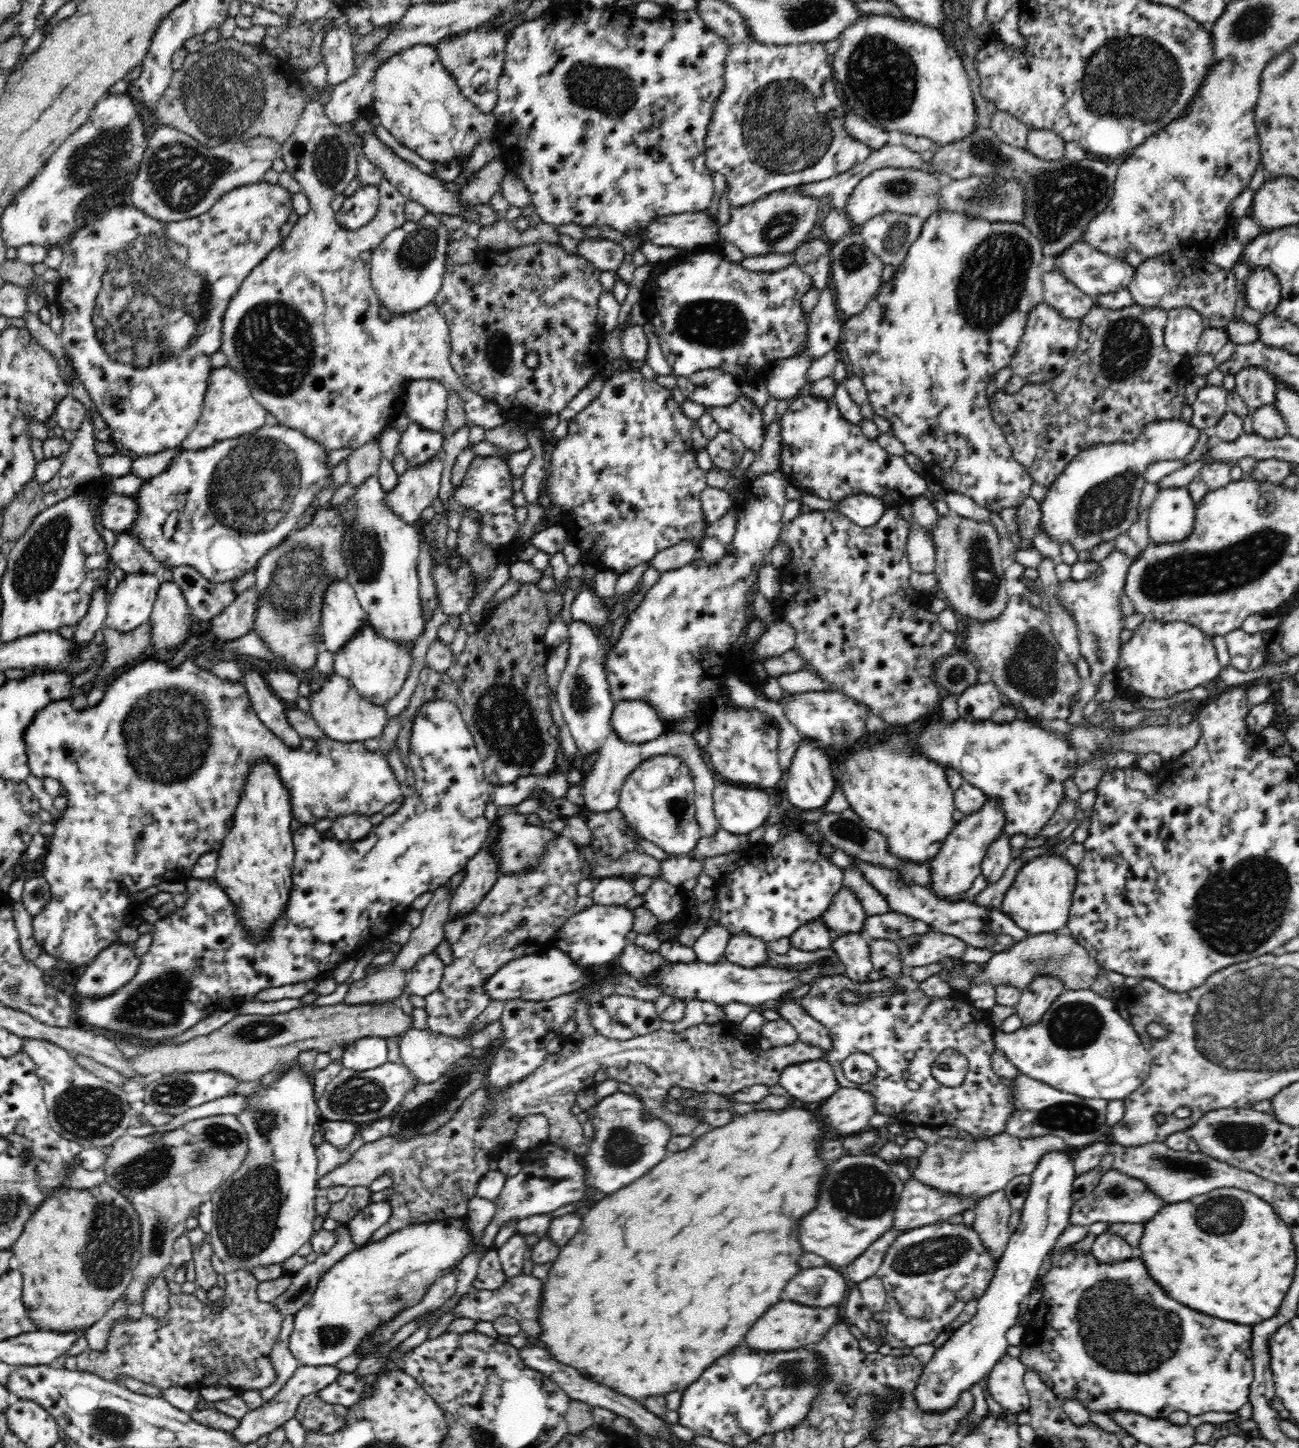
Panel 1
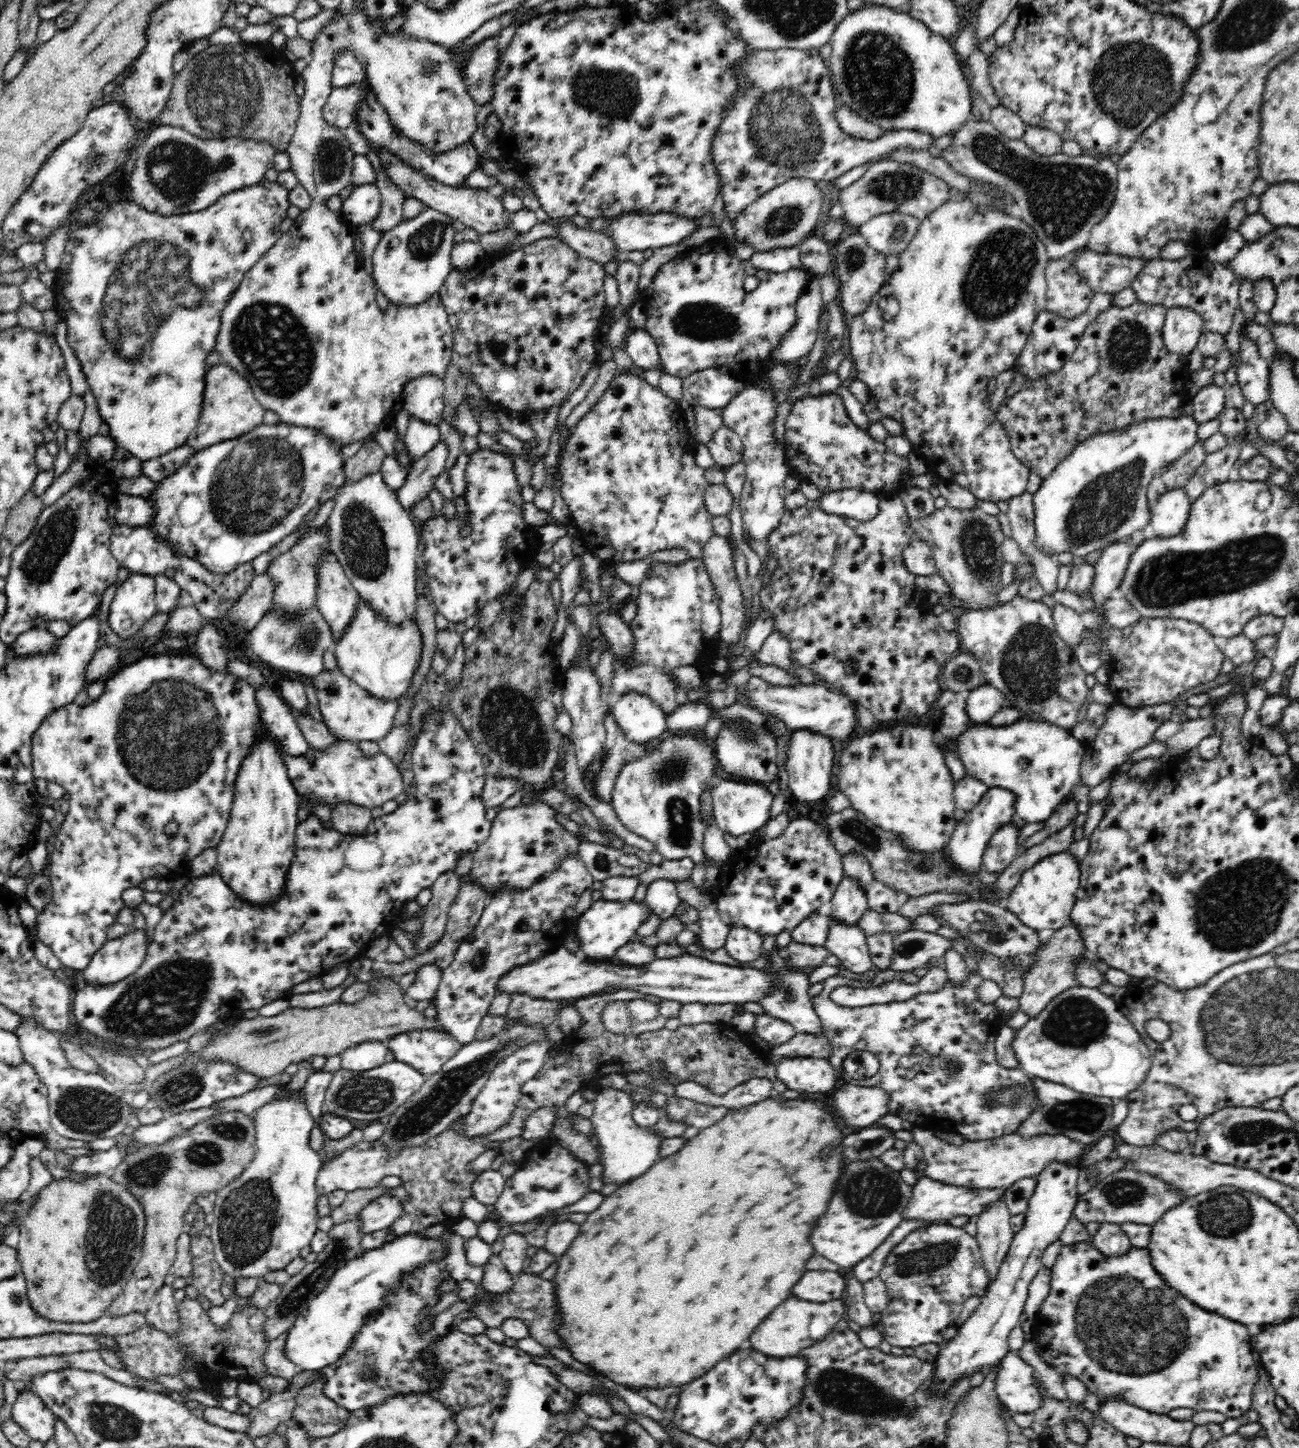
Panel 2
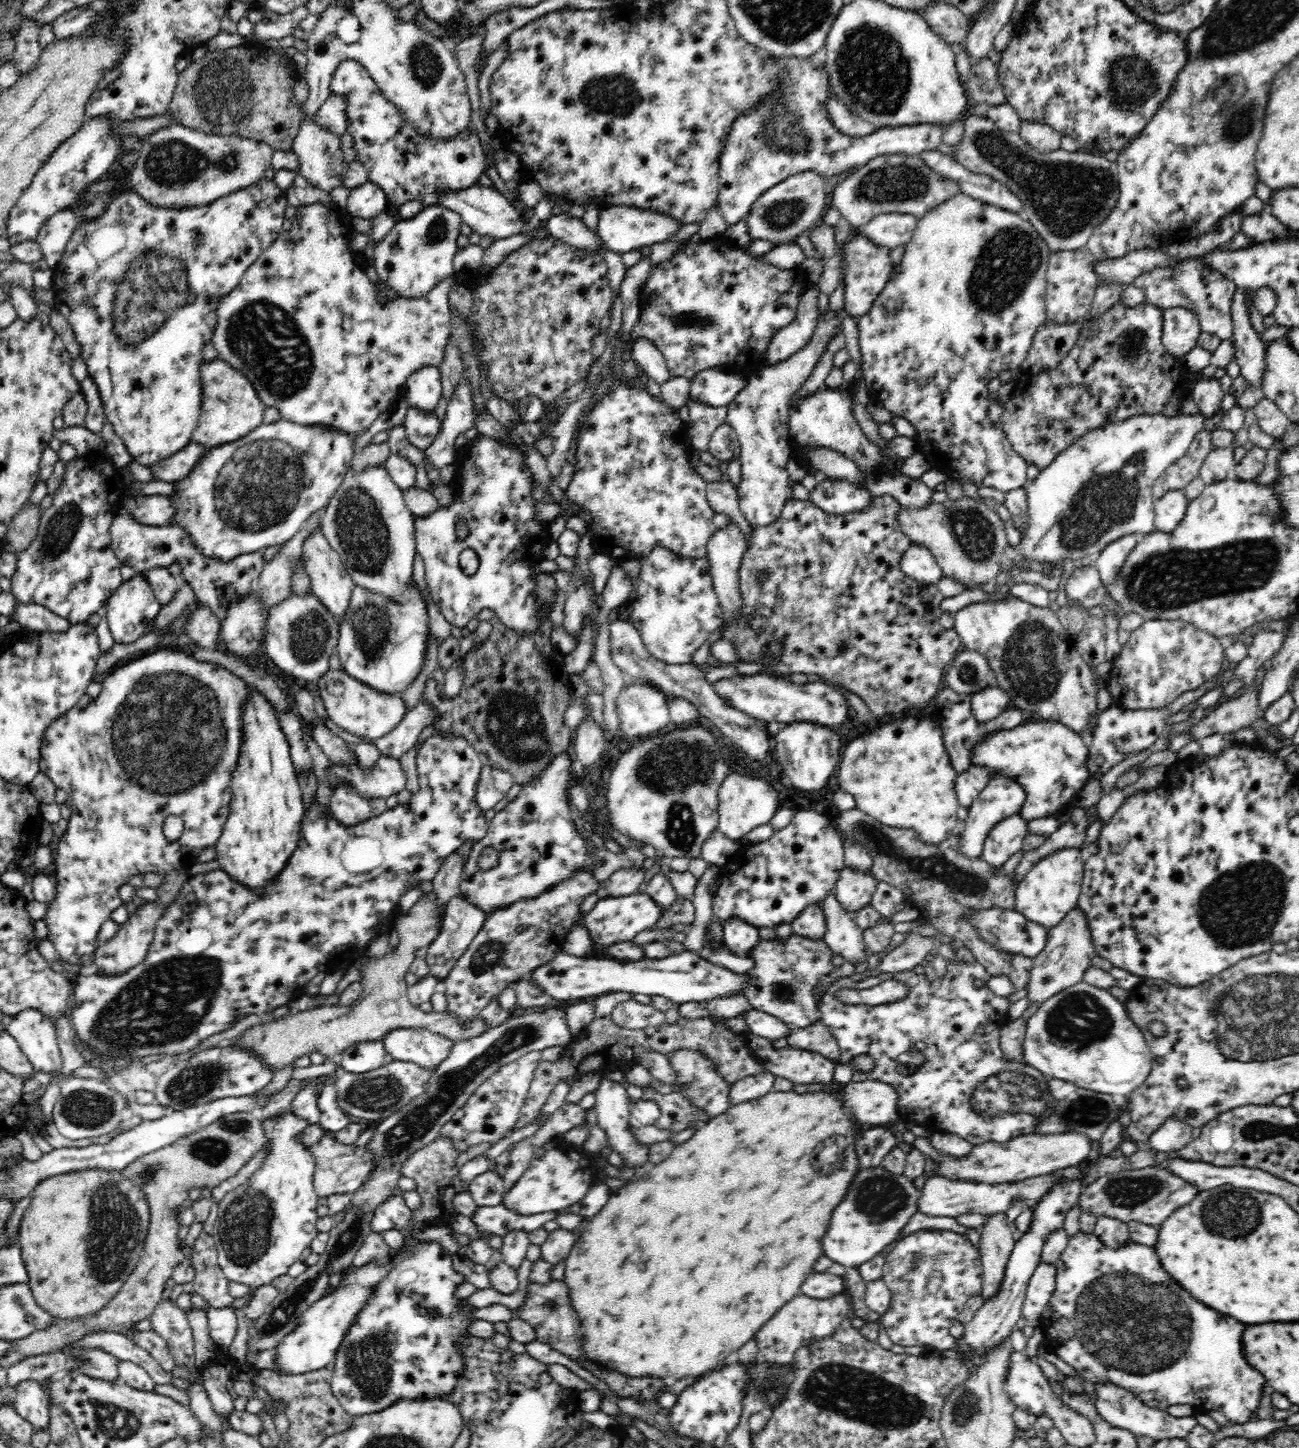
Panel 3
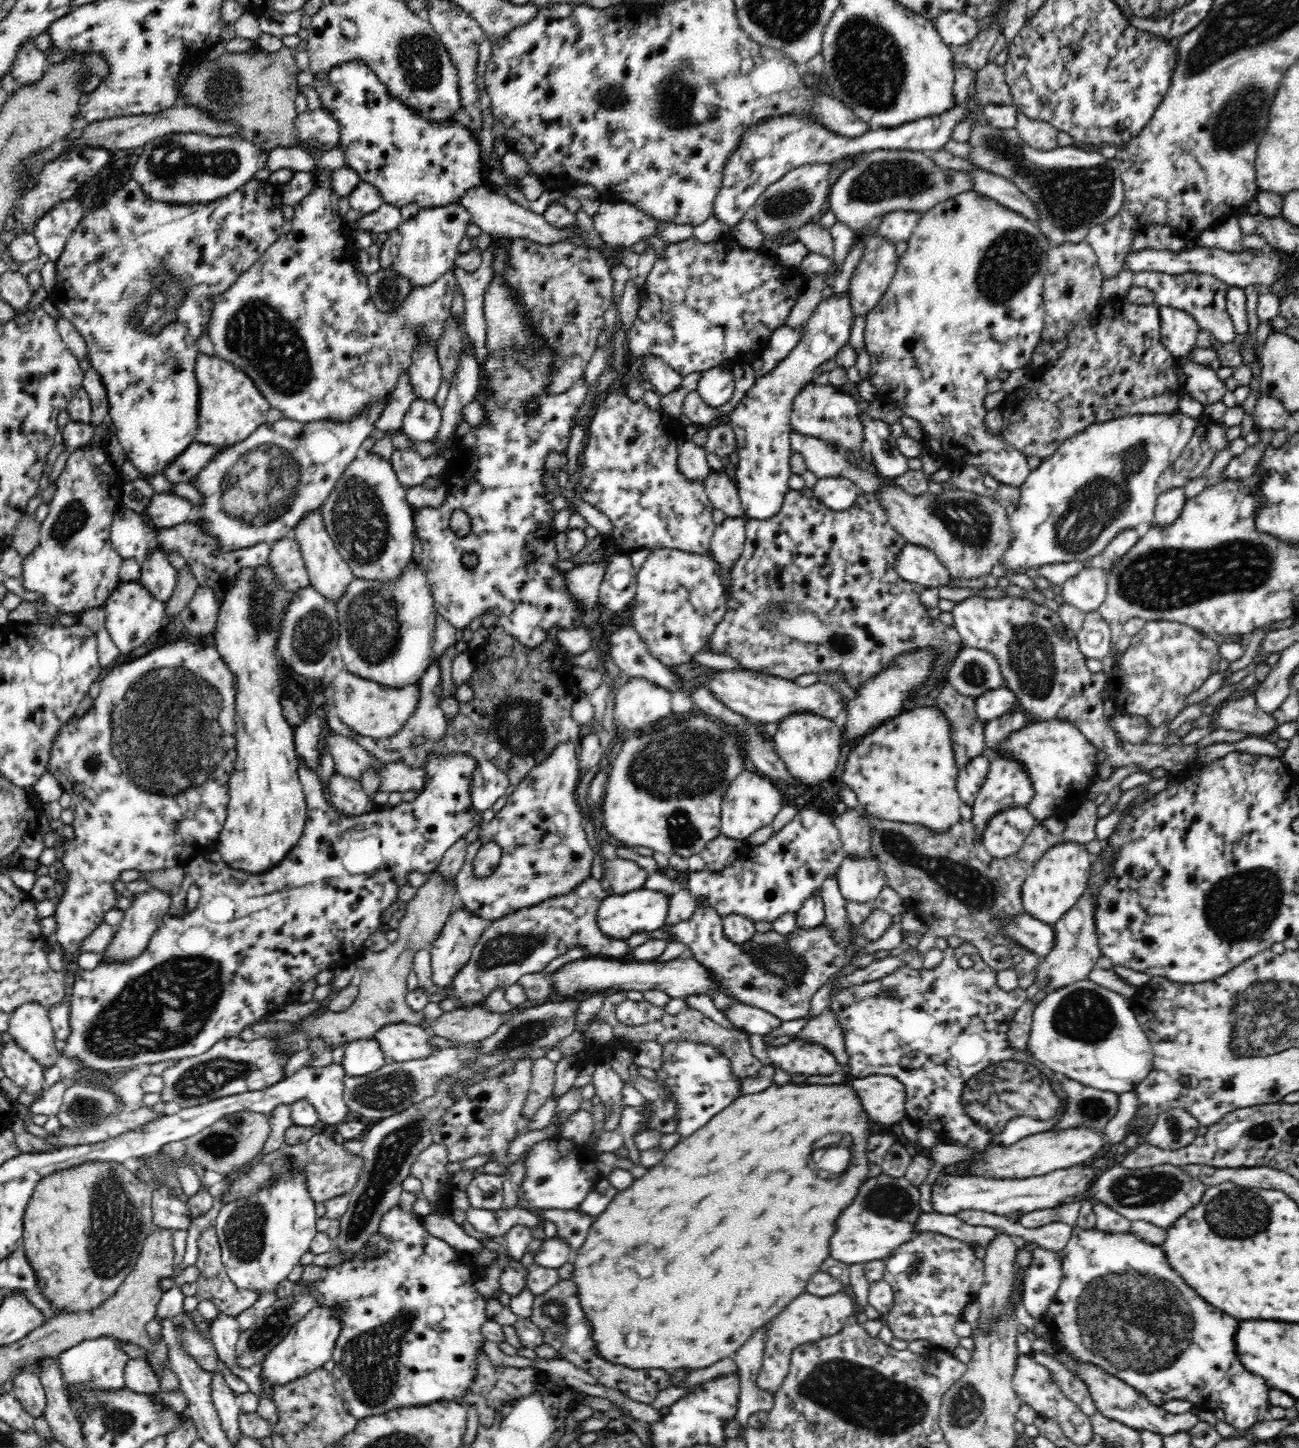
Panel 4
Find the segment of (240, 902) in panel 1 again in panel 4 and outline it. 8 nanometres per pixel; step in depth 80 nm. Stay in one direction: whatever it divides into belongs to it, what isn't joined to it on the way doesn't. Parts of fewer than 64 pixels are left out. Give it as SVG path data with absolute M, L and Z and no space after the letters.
M268 565L258 570L242 570L238 582L230 586L214 630L216 649L221 659L235 674L238 685L236 696L237 759L229 778L229 803L227 819L222 833L213 847L228 867L250 875L262 876L271 871L298 844L307 819L304 787L298 778L298 757L294 744L294 727L282 715L280 695L284 669L276 655L276 643L283 618L282 610L290 603L293 594L277 588L275 574Z

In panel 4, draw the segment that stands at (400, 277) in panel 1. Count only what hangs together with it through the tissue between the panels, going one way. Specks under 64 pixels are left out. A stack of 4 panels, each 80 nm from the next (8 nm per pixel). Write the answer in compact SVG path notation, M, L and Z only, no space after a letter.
M458 203L420 210L412 219L404 220L398 228L384 237L379 248L380 269L391 268L396 275L410 281L412 288L427 287L440 276L452 272L458 244L471 224L470 214Z

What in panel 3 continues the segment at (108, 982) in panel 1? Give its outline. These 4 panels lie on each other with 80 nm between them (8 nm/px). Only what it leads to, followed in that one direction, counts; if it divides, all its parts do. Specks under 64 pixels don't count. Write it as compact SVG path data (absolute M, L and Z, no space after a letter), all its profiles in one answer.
M146 901L136 914L129 916L129 920L121 925L120 930L113 938L100 944L93 954L92 967L88 973L100 973L100 975L109 977L122 974L140 964L147 955L155 933L156 922L163 915L163 911L162 907L158 908L157 902Z

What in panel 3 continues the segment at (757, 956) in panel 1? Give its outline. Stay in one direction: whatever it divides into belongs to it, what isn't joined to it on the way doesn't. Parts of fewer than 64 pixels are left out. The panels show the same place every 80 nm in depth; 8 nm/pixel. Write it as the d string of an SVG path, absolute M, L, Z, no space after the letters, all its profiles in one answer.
M738 917L723 921L723 927L722 944L724 944L733 954L741 957L749 957L751 950L760 940L760 937L758 936L759 930L738 919Z

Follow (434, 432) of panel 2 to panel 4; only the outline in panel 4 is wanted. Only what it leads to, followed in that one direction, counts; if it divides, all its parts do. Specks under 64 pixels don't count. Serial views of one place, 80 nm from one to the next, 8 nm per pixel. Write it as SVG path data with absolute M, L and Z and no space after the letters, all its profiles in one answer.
M416 399L404 415L401 430L412 442L433 442L441 425L441 404Z

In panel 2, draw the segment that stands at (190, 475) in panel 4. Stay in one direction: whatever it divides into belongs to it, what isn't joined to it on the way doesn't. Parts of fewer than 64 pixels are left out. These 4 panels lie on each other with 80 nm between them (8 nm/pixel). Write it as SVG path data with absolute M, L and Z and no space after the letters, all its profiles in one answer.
M188 445L180 446L180 448L174 448L166 454L156 456L150 460L142 460L140 469L142 469L142 475L153 480L155 483L160 482L162 478L170 476L172 472L176 472L176 468L184 466L186 460L194 454L196 450L188 447Z

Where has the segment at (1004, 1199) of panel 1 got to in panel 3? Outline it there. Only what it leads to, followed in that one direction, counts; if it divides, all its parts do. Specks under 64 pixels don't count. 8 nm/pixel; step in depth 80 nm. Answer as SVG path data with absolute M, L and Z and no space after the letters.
M1006 1212L986 1215L986 1222L980 1228L978 1242L983 1268L981 1296L994 1296L1004 1280L1004 1270L1008 1264L1008 1256L1014 1248L1016 1240L1012 1237L1011 1221Z

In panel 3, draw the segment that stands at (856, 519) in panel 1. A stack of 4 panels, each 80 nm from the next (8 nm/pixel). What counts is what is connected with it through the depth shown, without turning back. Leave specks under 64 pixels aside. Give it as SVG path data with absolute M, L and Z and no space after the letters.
M826 479L818 481L816 488L809 494L809 500L816 507L828 514L843 515L848 513L865 513L870 507L874 496L862 486L854 482L842 481L842 479Z

